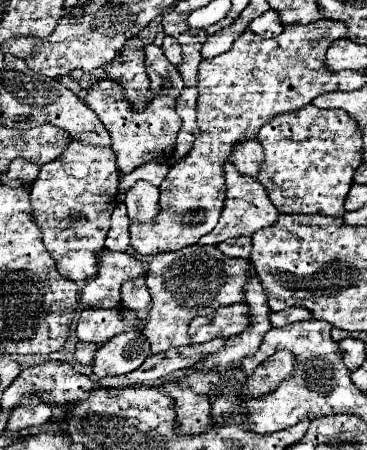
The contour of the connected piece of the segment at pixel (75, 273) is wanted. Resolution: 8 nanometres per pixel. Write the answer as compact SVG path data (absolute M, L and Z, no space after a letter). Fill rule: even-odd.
M70 139L64 153L56 161L42 165L32 183L30 207L34 223L42 231L44 247L56 261L60 275L74 283L96 277L98 255L104 251L110 215L116 207L118 177L112 149Z

